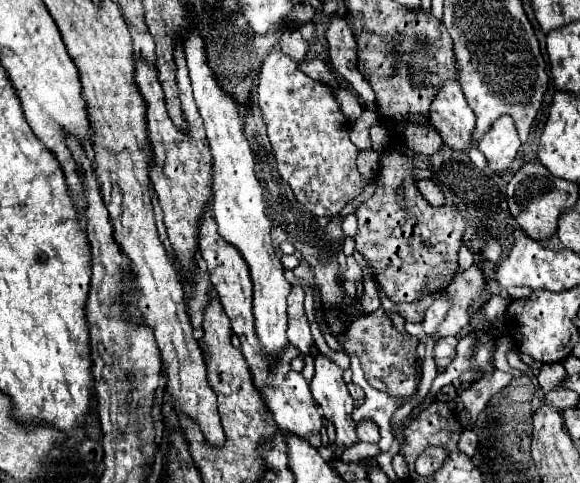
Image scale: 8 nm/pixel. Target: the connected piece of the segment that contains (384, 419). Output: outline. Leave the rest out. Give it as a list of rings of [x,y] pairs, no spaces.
[[[349,353],[349,359],[351,359],[351,371],[353,371],[353,381],[359,383],[367,395],[367,401],[362,406],[354,408],[352,413],[352,419],[358,423],[361,419],[368,418],[373,419],[377,425],[379,425],[379,431],[381,431],[381,439],[379,439],[379,449],[385,453],[391,443],[393,443],[393,433],[391,433],[391,417],[393,413],[403,407],[405,403],[413,401],[417,397],[417,393],[413,397],[393,397],[389,393],[383,393],[383,391],[377,391],[373,389],[365,375],[363,375],[363,369],[361,369],[361,363],[359,363],[359,357]]]

